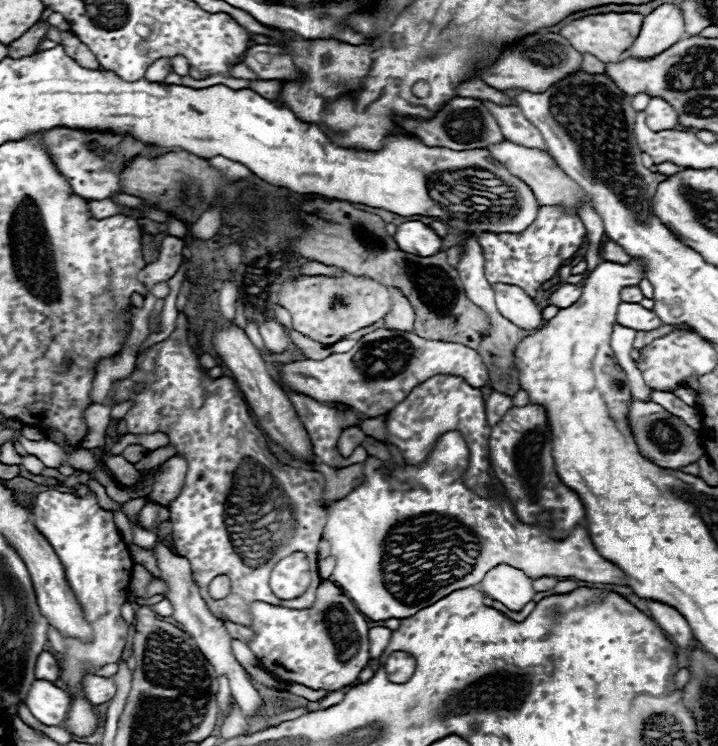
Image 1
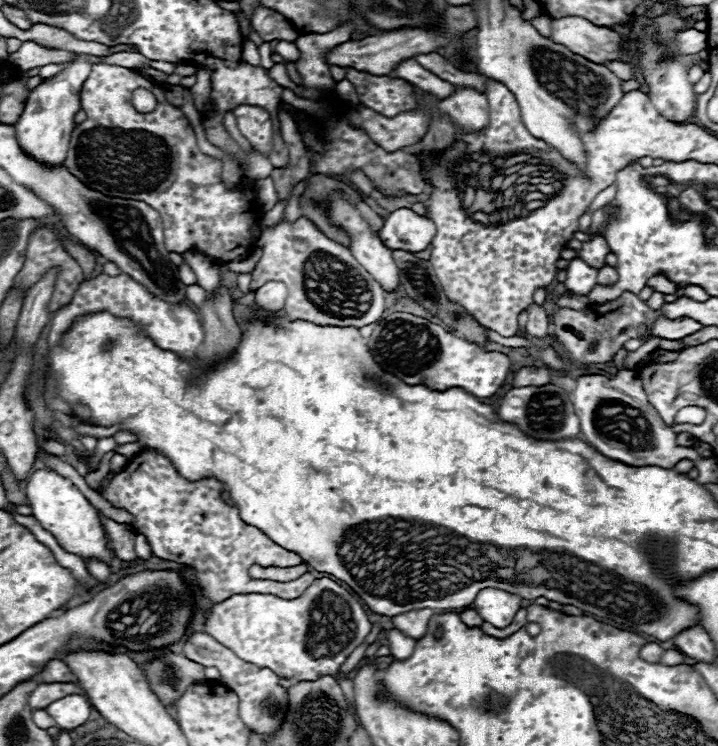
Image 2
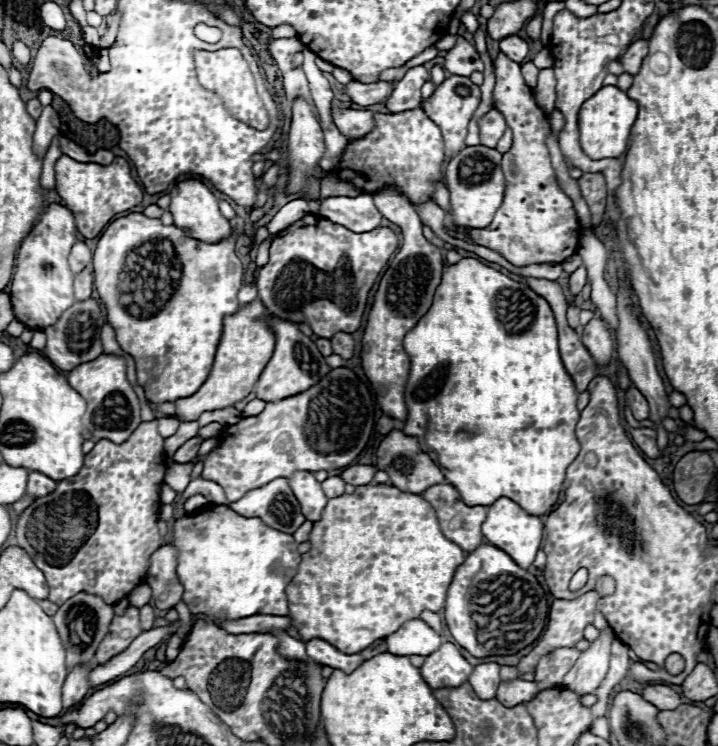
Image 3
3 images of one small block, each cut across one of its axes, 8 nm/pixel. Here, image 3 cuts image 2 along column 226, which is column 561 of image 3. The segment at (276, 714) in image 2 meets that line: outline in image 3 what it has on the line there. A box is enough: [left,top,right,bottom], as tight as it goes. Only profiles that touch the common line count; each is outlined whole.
[536,648,580,690]

